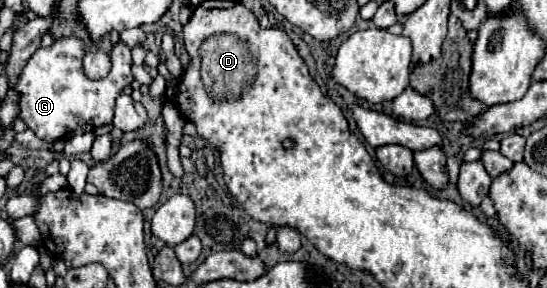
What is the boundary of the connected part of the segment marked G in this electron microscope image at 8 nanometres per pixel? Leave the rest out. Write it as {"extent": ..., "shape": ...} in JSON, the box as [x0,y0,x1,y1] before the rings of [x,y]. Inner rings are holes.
{"extent":[17,37,133,141],"shape":[[[77,37],[59,39],[51,47],[39,47],[27,61],[17,91],[21,93],[21,119],[43,141],[67,141],[75,133],[87,133],[113,121],[113,107],[119,93],[133,83],[131,53],[127,45],[119,43],[111,51],[109,77],[89,81],[83,73],[85,45]]]}

